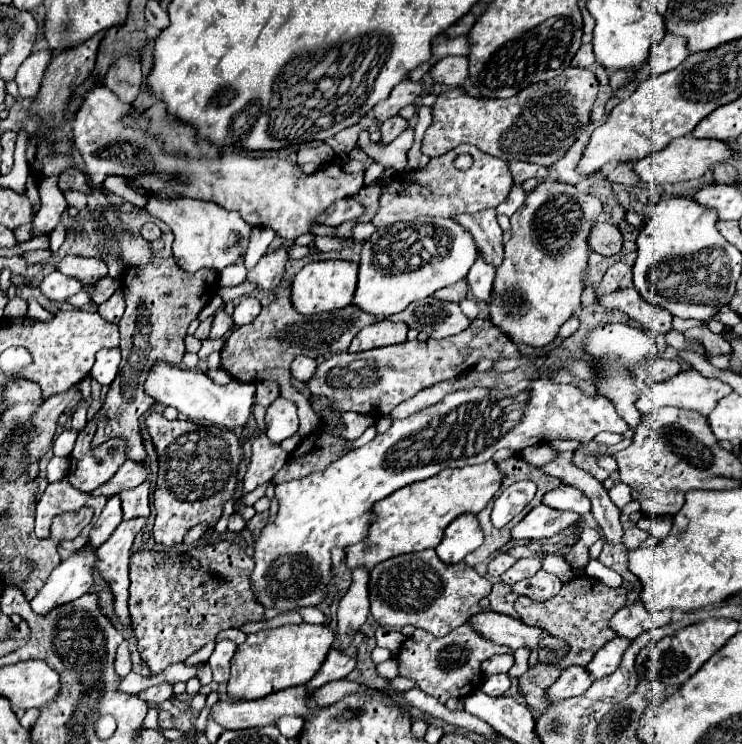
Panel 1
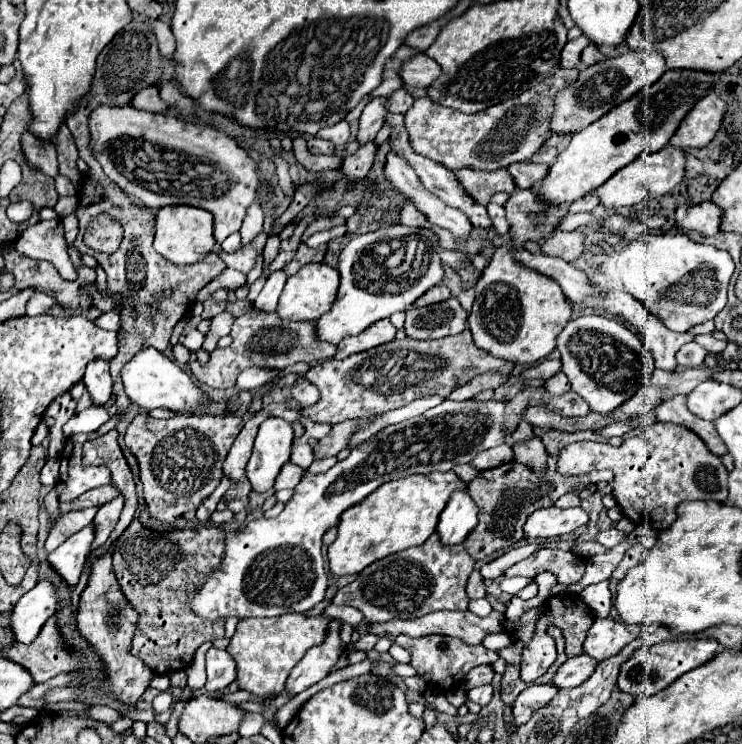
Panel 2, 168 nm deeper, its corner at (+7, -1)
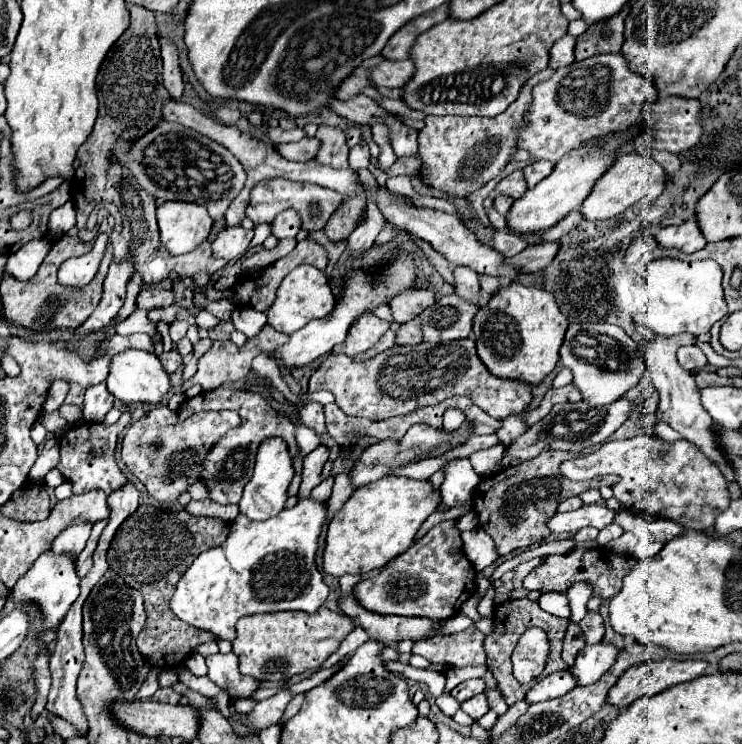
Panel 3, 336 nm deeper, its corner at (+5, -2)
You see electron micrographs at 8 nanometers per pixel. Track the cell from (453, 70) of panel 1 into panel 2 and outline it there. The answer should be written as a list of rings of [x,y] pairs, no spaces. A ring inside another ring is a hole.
[[[417,54],[401,68],[401,78],[407,86],[429,88],[441,74],[441,66],[427,54]]]

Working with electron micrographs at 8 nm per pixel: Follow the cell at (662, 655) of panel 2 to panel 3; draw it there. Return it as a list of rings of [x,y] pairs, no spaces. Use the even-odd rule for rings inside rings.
[[[663,659],[663,661],[655,661],[655,663],[639,663],[629,667],[621,679],[609,689],[607,695],[607,703],[611,703],[617,709],[625,709],[629,707],[633,701],[641,699],[641,697],[651,697],[657,695],[673,685],[685,683],[685,681],[693,681],[701,675],[705,675],[707,671],[707,661],[675,661],[675,659]]]

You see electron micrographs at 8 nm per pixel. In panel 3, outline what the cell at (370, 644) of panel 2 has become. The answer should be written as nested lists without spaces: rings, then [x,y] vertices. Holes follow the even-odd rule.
[[[299,694],[297,696],[294,696],[292,700],[289,702],[289,704],[287,705],[280,721],[285,723],[287,720],[289,720],[294,715],[296,715],[301,705],[303,704],[303,701],[304,701],[304,697],[302,697],[302,695]]]

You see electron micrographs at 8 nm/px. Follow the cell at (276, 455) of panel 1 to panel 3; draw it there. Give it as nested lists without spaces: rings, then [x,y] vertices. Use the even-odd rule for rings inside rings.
[[[219,387],[215,391],[203,391],[203,395],[185,399],[177,411],[179,421],[187,419],[189,413],[199,413],[203,409],[213,409],[213,411],[221,411],[221,409],[233,409],[241,415],[241,425],[233,431],[227,431],[217,443],[213,443],[213,447],[209,449],[205,461],[203,461],[203,471],[201,471],[201,483],[209,489],[209,497],[217,503],[239,503],[241,495],[243,495],[243,487],[249,483],[251,475],[253,475],[253,467],[255,467],[255,453],[259,449],[259,445],[271,437],[281,437],[291,455],[297,455],[297,443],[295,443],[295,425],[289,423],[287,419],[279,417],[275,413],[275,409],[271,407],[271,403],[253,391],[241,391],[235,387]]]

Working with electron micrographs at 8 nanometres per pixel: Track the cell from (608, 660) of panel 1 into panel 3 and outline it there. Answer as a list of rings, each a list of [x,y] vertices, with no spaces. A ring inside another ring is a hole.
[[[557,671],[557,673],[547,675],[539,683],[535,683],[527,691],[525,701],[527,703],[539,703],[539,701],[547,701],[547,699],[557,699],[557,697],[563,697],[573,687],[575,687],[575,679],[571,679],[571,673],[569,671]]]

